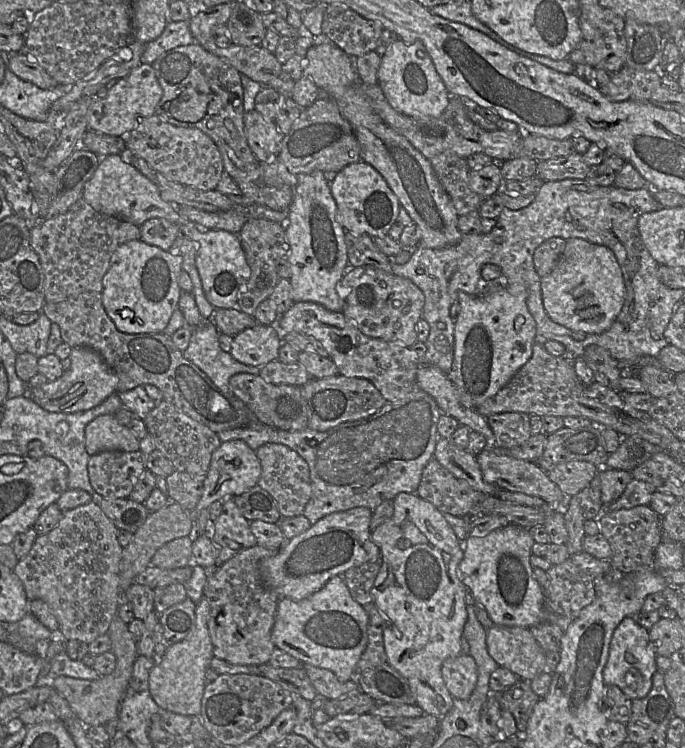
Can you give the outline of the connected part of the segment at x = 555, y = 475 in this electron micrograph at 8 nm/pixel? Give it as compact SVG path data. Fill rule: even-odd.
M569 461L557 464L546 472L566 496L583 490L596 476L599 468L587 461Z

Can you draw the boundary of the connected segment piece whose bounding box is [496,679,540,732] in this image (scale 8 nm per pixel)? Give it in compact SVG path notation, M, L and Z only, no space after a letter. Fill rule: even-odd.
M519 679L511 688L496 694L502 710L509 711L519 732L525 732L528 720L539 697L533 692L529 680Z

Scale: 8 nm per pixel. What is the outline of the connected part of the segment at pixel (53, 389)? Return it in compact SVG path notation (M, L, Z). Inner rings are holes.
M75 347L72 348L69 359L71 365L60 378L39 387L27 385L23 397L30 398L41 408L52 413L75 413L90 410L116 393L117 376L96 351L87 347Z

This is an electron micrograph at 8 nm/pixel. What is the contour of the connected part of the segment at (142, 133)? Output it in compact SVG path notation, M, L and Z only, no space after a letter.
M157 113L140 118L134 129L121 137L126 142L126 151L144 159L168 180L200 190L216 190L224 173L219 149L209 136L197 128L175 126L162 120Z

